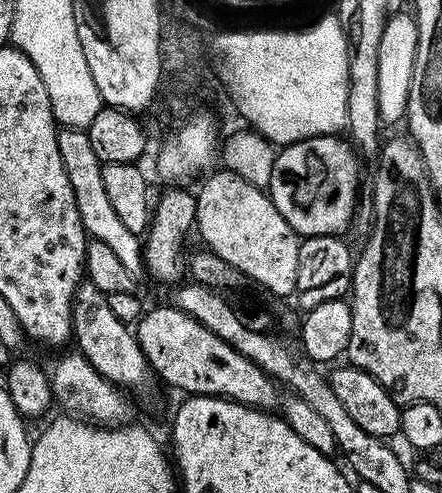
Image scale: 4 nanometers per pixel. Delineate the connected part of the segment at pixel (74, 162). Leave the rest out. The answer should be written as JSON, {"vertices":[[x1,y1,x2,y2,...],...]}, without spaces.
{"vertices":[[63,127,58,133,58,145,60,146,60,160,64,162,64,170,68,170,68,182,72,182,72,194,76,198,76,210,80,212,80,222,84,226,87,237,104,242,104,246,110,247,116,258,123,264,124,270,135,278,147,275,146,264,143,260,143,241,134,236,120,222,116,210,112,210,112,202,104,191,104,174,100,158,92,151,92,142,88,134,81,128]]}

